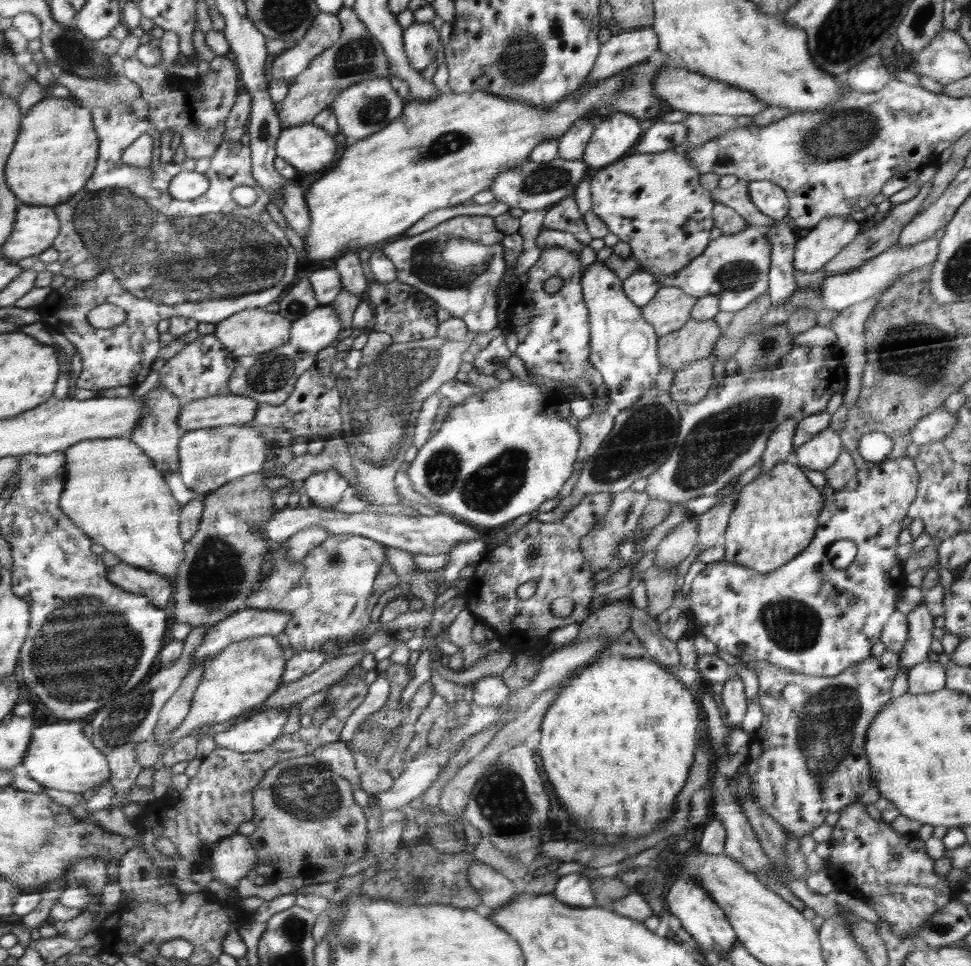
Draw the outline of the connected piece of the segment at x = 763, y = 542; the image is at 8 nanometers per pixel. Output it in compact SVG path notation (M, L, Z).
M794 461L776 464L740 490L721 539L725 546L723 559L759 573L775 571L791 562L814 539L821 510L820 490L808 482L804 472L794 466Z

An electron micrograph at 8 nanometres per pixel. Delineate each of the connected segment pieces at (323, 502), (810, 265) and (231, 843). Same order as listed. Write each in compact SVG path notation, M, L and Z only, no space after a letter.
M336 468L317 472L303 481L303 492L310 497L311 503L324 510L334 508L345 490L350 489L347 479Z
M830 216L797 239L794 249L794 268L800 272L816 272L830 262L854 240L860 230L846 216Z
M240 832L222 839L213 850L210 859L213 877L219 878L227 886L235 886L242 878L247 878L248 871L255 869L256 854L246 834Z

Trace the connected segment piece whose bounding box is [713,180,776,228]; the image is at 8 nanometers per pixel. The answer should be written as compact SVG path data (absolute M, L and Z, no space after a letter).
M739 180L737 184L725 190L717 187L713 191L714 201L716 203L724 203L724 205L733 208L749 224L754 224L762 228L772 226L776 220L766 216L766 214L760 212L754 206L754 203L750 200L748 186L748 181Z

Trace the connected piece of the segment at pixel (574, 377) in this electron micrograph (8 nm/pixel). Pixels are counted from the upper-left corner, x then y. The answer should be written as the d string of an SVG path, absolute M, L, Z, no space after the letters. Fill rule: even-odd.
M552 247L541 251L538 261L528 269L528 281L524 291L524 312L510 316L508 326L518 339L516 356L524 362L529 374L548 377L563 383L569 390L566 404L569 415L577 421L590 416L590 402L582 400L577 393L581 381L588 382L594 390L600 391L602 373L591 363L590 310L583 296L582 262L578 254L566 247ZM552 276L560 276L563 286L554 294L548 294L542 286Z

